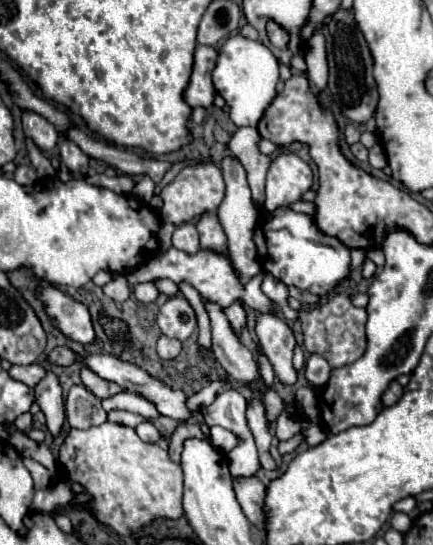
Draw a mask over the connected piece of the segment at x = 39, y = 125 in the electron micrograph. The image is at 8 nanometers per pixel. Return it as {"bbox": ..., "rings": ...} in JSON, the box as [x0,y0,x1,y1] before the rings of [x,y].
{"bbox":[22,111,58,151],"rings":[[[32,111],[22,113],[22,127],[26,137],[30,137],[42,151],[48,151],[56,145],[58,141],[58,131],[54,129],[52,123],[48,123],[44,117]]]}

